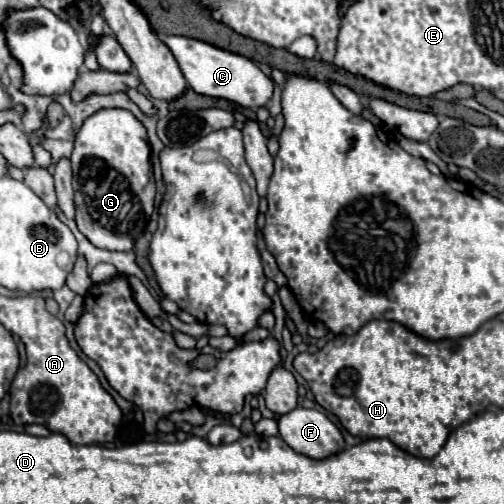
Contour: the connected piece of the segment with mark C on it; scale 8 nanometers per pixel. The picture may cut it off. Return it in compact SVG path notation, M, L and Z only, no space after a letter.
M164 36L162 40L172 50L182 74L186 76L188 86L194 92L212 96L212 98L224 98L224 100L236 102L244 108L260 108L270 102L270 98L274 94L274 80L270 76L266 76L250 58L222 50L218 46L212 46L212 44L196 40L196 38Z

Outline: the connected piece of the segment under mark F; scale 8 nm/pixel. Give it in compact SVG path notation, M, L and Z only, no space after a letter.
M294 408L278 418L278 428L288 446L310 458L328 458L346 446L338 426L318 410Z

